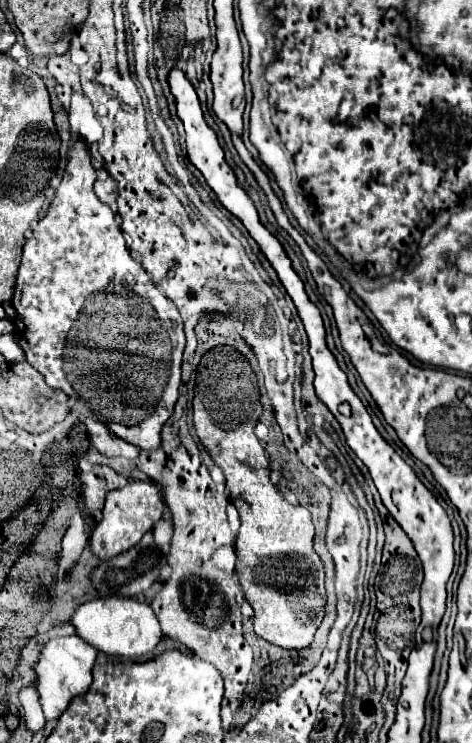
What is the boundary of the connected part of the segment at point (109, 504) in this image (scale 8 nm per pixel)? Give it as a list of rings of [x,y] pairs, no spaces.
[[[128,482],[124,488],[116,488],[108,492],[106,496],[106,506],[104,506],[104,518],[96,526],[92,534],[92,552],[100,560],[108,560],[130,546],[138,544],[144,532],[152,530],[152,526],[162,518],[164,512],[164,496],[162,496],[162,486],[158,482]]]

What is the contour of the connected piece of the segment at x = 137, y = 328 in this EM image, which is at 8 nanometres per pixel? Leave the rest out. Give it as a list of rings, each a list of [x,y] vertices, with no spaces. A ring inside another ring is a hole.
[[[78,140],[76,146],[72,148],[72,154],[70,154],[70,160],[68,160],[68,166],[66,166],[66,174],[62,178],[60,188],[56,190],[56,196],[54,196],[52,204],[48,206],[46,216],[38,222],[38,226],[32,232],[32,238],[26,240],[26,244],[22,248],[24,254],[22,254],[22,262],[20,262],[18,278],[16,278],[16,288],[14,288],[14,298],[12,298],[12,306],[16,308],[14,338],[22,346],[24,354],[26,354],[26,360],[44,376],[48,386],[60,388],[70,398],[76,398],[76,392],[82,392],[86,396],[86,400],[84,400],[86,406],[116,436],[120,436],[126,442],[138,446],[140,450],[154,450],[154,448],[160,446],[160,430],[162,430],[164,422],[170,418],[170,414],[174,410],[174,404],[178,400],[180,364],[182,364],[182,352],[184,352],[184,344],[186,344],[184,330],[182,330],[182,318],[180,318],[178,308],[174,306],[174,302],[158,292],[158,288],[152,284],[152,280],[146,274],[146,270],[130,256],[130,250],[128,250],[128,246],[124,242],[124,236],[122,236],[122,230],[116,224],[114,212],[110,210],[110,206],[100,202],[100,198],[94,194],[94,188],[92,188],[94,180],[96,180],[96,170],[94,170],[94,166],[90,162],[90,154],[88,154],[86,142]]]

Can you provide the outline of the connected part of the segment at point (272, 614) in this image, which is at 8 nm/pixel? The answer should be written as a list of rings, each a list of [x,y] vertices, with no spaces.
[[[218,346],[204,354],[196,372],[194,390],[194,428],[208,450],[212,460],[222,468],[226,476],[226,488],[230,492],[232,504],[240,512],[240,532],[236,536],[236,574],[244,592],[244,598],[254,608],[254,632],[270,644],[286,650],[302,650],[312,644],[312,638],[324,618],[326,590],[324,590],[324,568],[322,560],[312,548],[314,524],[310,512],[302,506],[288,504],[270,480],[270,464],[264,448],[254,436],[254,426],[262,414],[260,392],[256,386],[256,374],[252,372],[248,360],[230,346]]]

